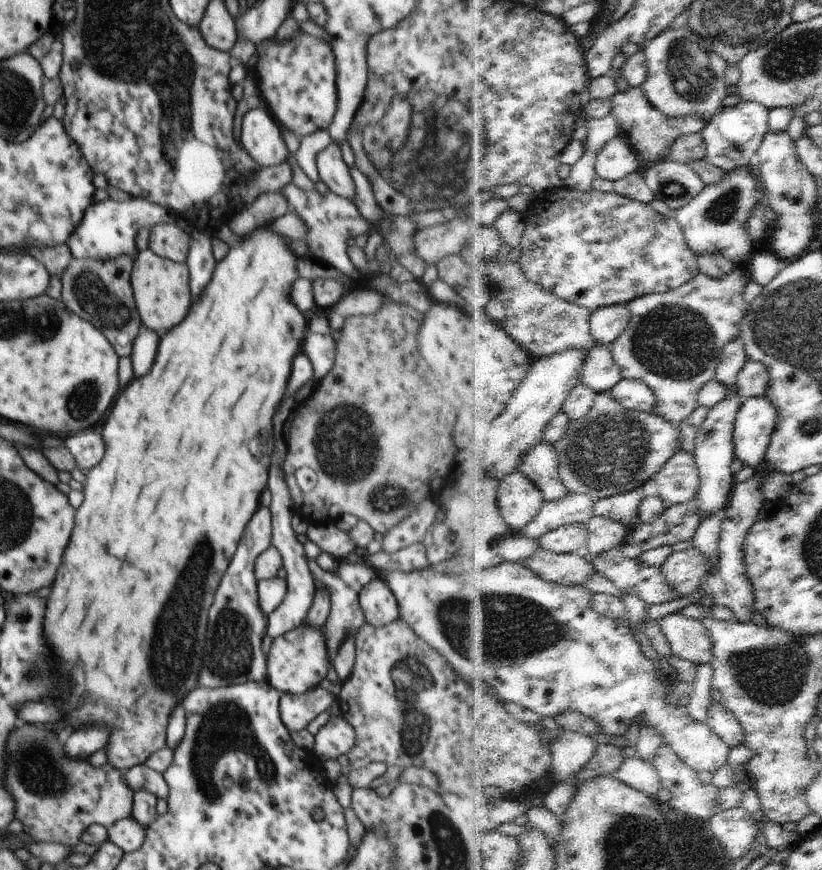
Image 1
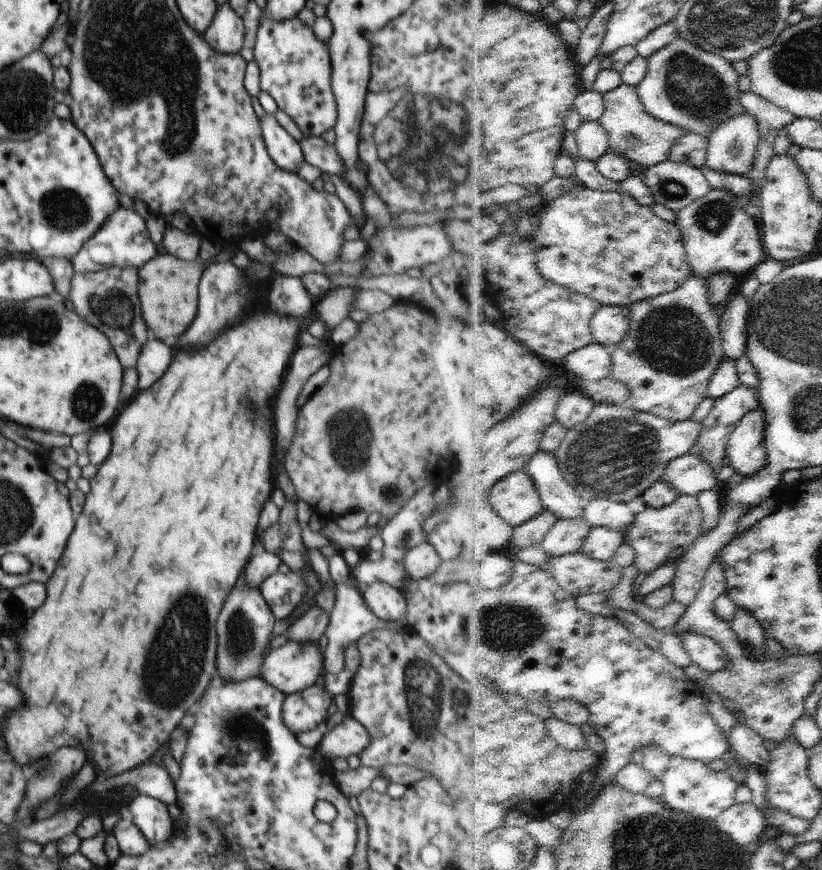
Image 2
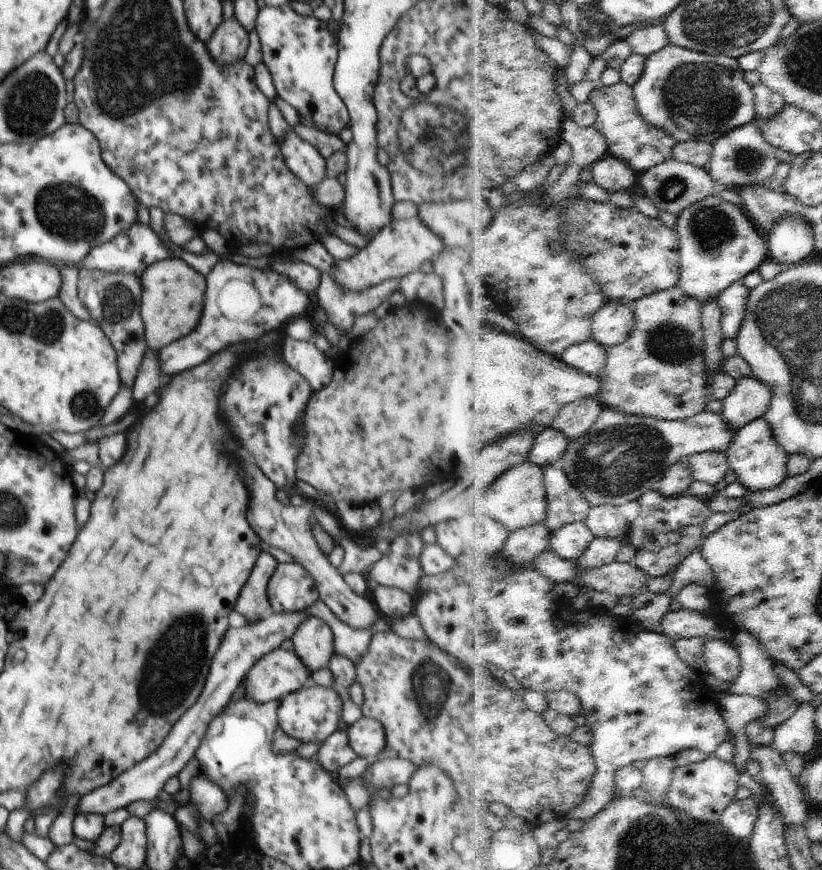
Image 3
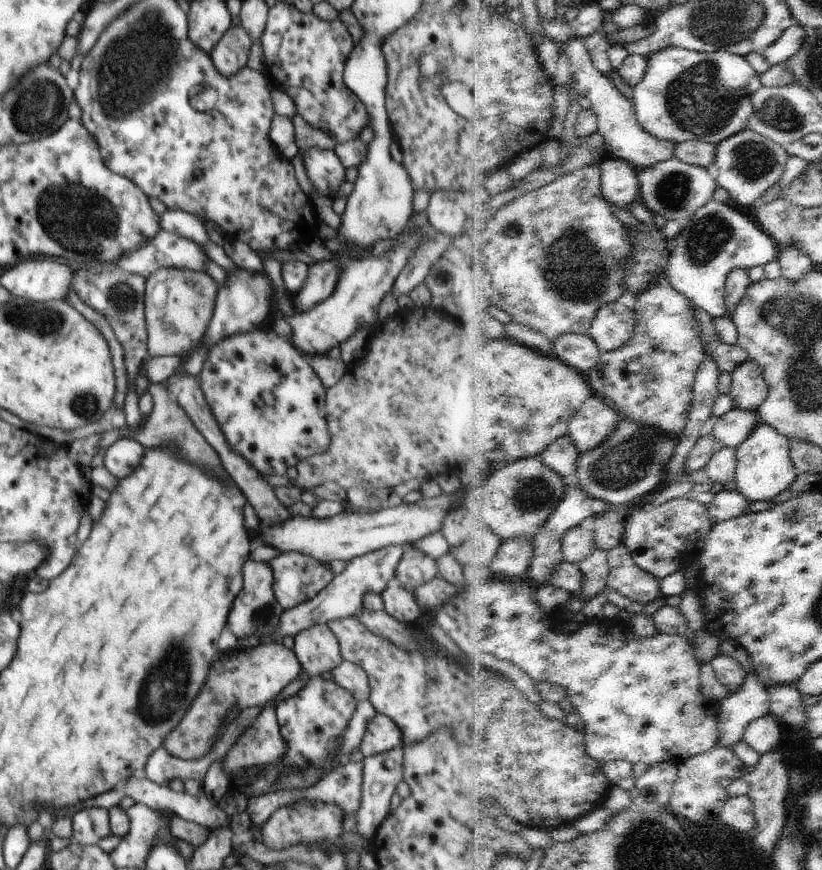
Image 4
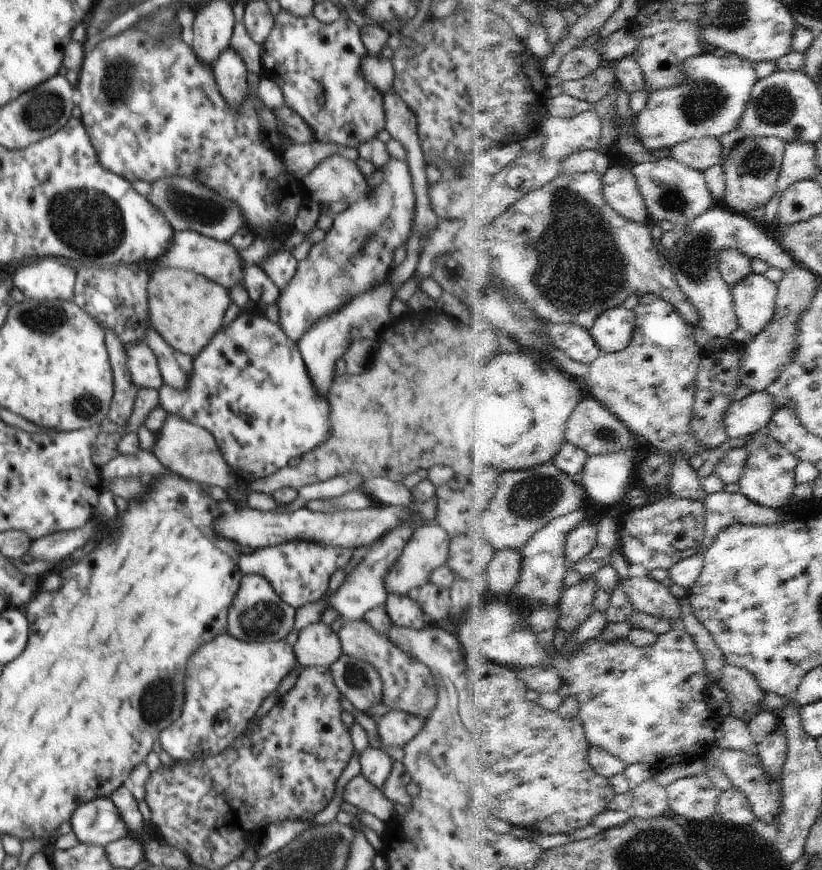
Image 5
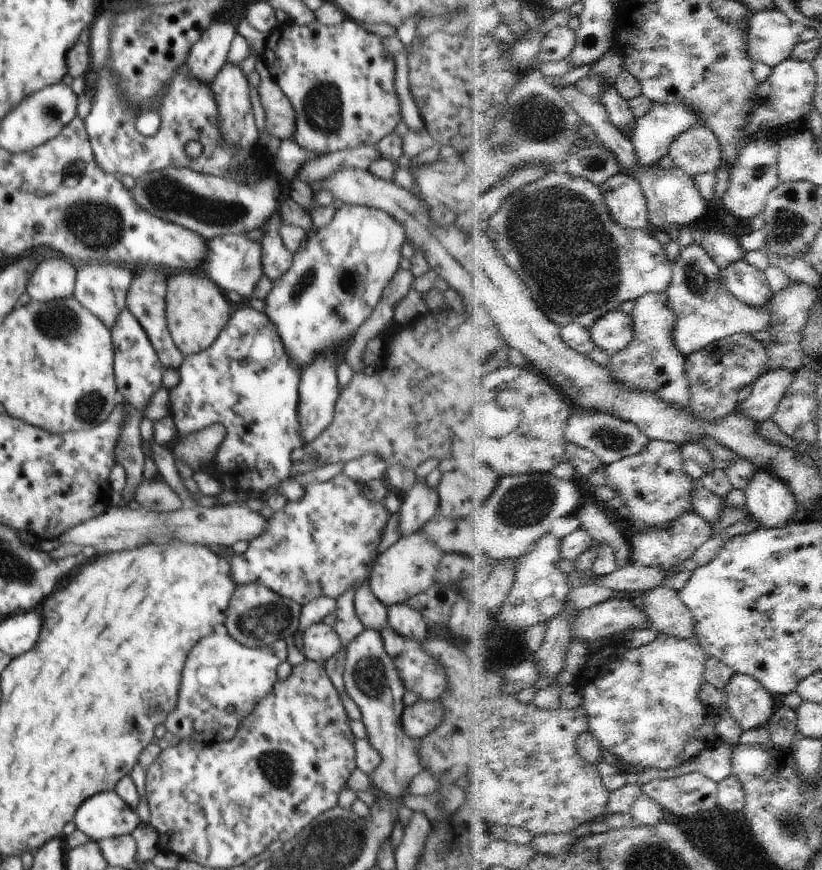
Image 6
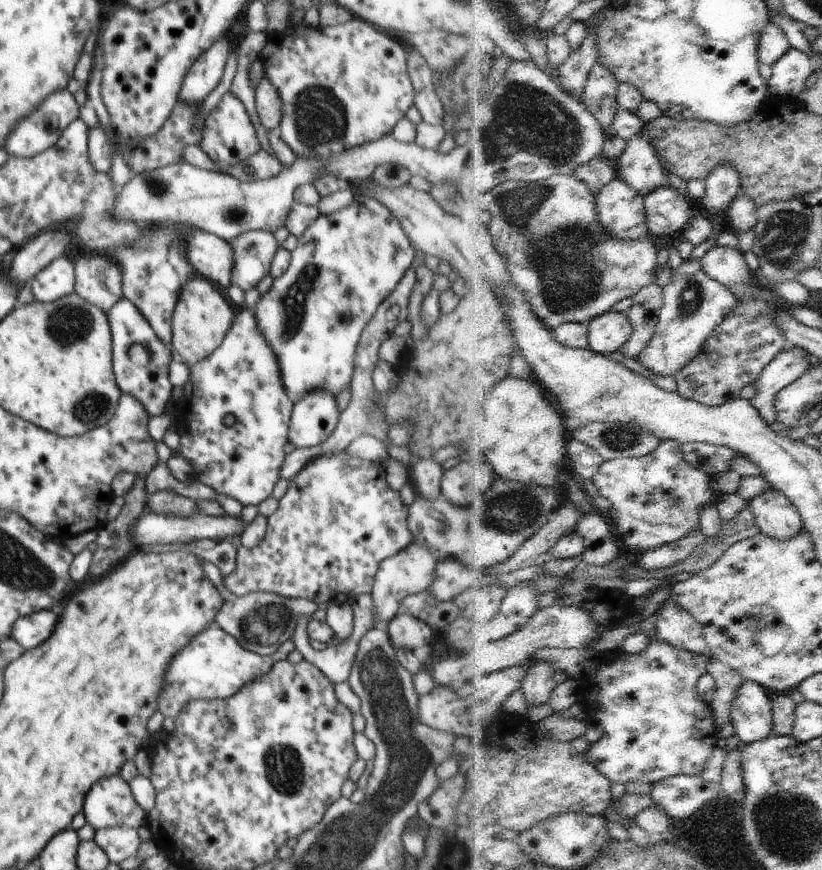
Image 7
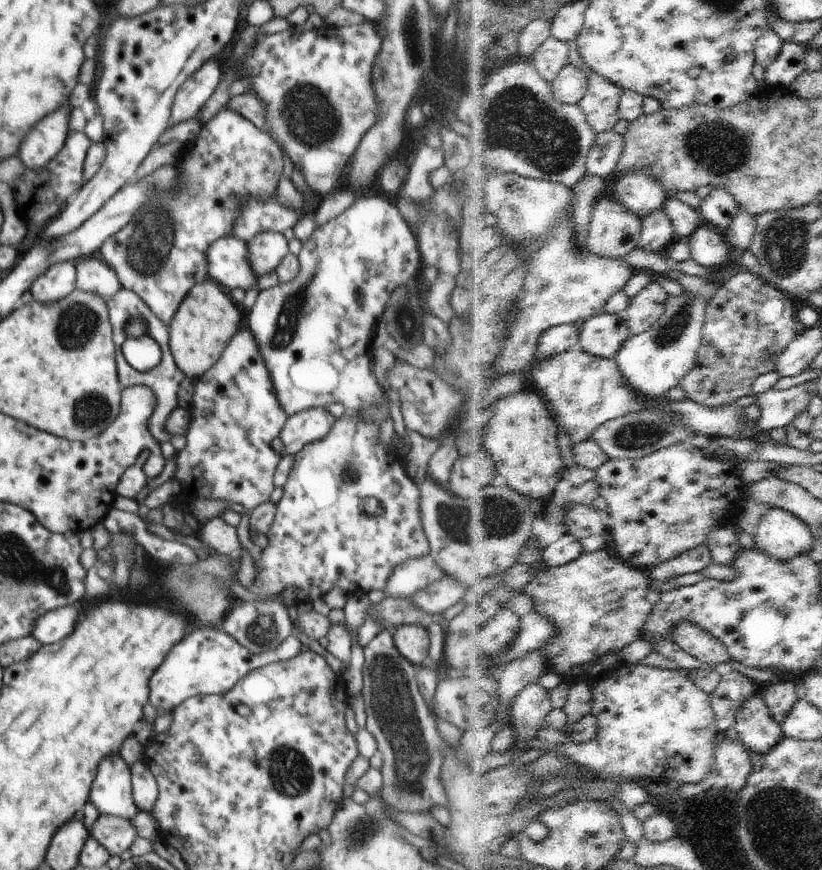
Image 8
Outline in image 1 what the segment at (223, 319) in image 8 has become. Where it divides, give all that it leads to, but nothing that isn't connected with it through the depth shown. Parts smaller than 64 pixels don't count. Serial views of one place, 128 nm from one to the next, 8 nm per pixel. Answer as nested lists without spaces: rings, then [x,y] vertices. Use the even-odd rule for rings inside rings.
[[[148,248],[140,251],[133,260],[130,282],[134,292],[136,310],[140,314],[142,325],[154,332],[166,332],[174,324],[182,322],[182,316],[186,316],[186,310],[190,306],[188,304],[190,302],[188,270],[184,264],[162,258]]]

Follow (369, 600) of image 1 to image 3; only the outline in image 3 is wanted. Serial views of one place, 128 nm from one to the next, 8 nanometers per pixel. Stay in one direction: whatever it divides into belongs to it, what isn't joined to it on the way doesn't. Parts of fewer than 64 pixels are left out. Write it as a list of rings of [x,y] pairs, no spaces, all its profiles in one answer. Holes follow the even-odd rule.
[[[373,584],[369,588],[369,598],[384,616],[399,619],[412,613],[412,597],[398,587]]]

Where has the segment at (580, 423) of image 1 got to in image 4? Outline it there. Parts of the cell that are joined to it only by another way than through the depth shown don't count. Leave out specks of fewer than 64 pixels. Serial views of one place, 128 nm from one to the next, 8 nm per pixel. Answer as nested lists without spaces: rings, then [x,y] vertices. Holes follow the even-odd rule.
[[[733,408],[725,415],[714,419],[710,425],[710,432],[726,447],[739,447],[762,423],[762,416],[758,410]],[[623,417],[618,422],[618,430],[610,434],[602,446],[582,455],[576,475],[582,488],[608,505],[626,505],[641,498],[646,499],[665,480],[664,472],[676,456],[680,442],[681,436],[671,437],[656,426],[640,424]]]

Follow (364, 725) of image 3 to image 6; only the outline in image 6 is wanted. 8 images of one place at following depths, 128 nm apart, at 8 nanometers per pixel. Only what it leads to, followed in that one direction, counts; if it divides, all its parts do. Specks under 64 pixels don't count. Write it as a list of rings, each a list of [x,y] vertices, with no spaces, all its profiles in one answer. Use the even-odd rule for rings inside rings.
[[[439,700],[433,702],[417,701],[401,713],[401,728],[410,739],[422,739],[434,731],[443,720],[443,707]]]

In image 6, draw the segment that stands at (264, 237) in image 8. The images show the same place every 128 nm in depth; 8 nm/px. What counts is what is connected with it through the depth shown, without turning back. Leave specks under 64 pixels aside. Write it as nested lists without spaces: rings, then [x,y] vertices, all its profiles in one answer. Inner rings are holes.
[[[227,234],[226,236],[216,236],[216,238],[206,239],[206,258],[200,264],[199,272],[206,274],[225,293],[238,292],[248,301],[254,293],[256,283],[262,278],[262,242],[250,241],[243,234]]]

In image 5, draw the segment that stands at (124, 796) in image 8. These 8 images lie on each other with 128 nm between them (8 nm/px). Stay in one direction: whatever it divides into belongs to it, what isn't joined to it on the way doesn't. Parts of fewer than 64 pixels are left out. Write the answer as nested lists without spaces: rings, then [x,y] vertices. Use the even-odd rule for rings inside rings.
[[[111,797],[96,798],[78,806],[70,821],[79,842],[89,845],[105,847],[131,832],[120,818],[120,812]]]

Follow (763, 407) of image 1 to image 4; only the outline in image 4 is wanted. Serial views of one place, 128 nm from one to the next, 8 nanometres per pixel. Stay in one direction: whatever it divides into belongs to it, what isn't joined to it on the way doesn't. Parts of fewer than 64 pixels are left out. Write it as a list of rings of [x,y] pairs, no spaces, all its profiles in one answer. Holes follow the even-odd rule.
[[[762,423],[754,434],[739,446],[737,478],[739,489],[748,496],[751,502],[774,500],[782,492],[790,490],[798,478],[798,469],[792,458],[790,437],[768,423]]]

